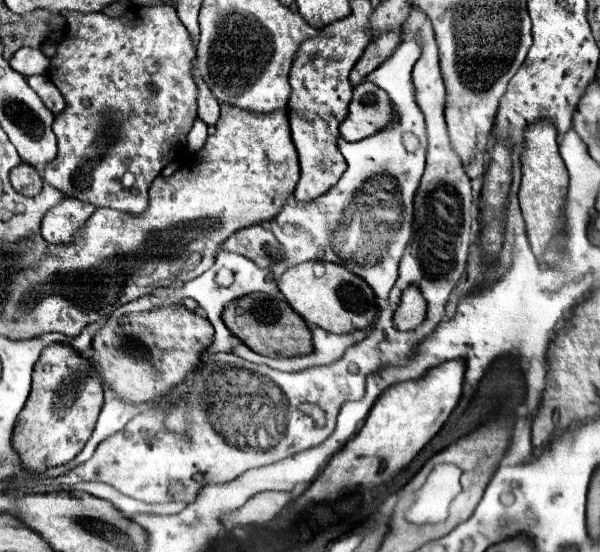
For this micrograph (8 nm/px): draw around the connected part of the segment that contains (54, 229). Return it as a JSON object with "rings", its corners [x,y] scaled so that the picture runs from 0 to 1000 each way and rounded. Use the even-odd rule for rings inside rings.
{"rings":[[[107,357],[93,379],[83,379],[70,400],[70,429],[80,440],[120,440],[130,415],[157,386],[157,371],[140,371],[120,357]]]}

